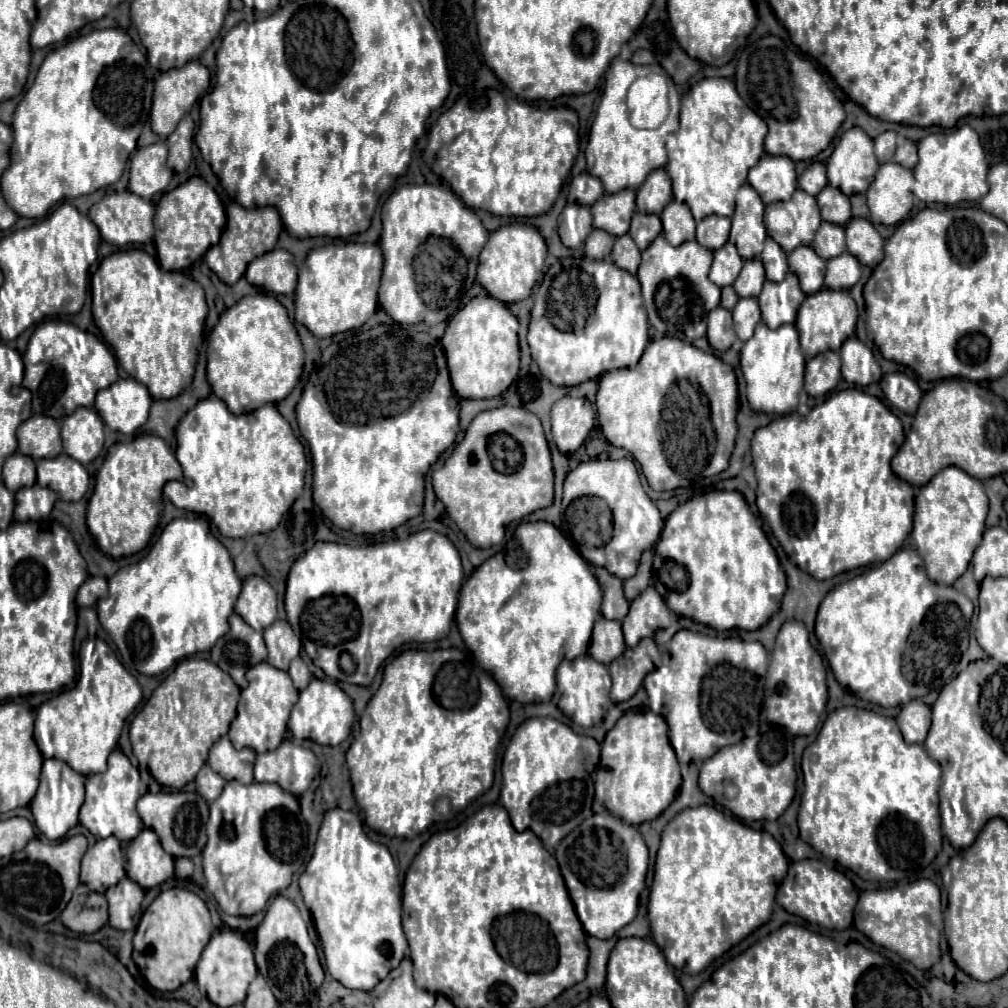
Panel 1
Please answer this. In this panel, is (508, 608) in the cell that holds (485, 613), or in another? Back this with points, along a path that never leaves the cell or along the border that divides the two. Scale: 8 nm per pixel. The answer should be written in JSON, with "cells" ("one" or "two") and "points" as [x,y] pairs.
{"cells":"one","points":[[498,622]]}

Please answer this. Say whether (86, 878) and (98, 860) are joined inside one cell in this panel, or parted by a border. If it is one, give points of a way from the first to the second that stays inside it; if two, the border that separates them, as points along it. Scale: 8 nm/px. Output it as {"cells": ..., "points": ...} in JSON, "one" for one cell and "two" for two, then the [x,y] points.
{"cells":"one","points":[[96,871]]}

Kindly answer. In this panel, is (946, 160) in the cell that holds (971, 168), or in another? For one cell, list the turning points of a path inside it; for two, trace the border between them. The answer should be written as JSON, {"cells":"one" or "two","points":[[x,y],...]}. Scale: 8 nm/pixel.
{"cells":"one","points":[[961,156]]}

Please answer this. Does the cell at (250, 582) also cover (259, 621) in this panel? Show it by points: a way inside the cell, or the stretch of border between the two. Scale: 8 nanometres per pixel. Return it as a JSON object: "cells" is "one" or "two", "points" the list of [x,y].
{"cells":"one","points":[[258,614]]}

